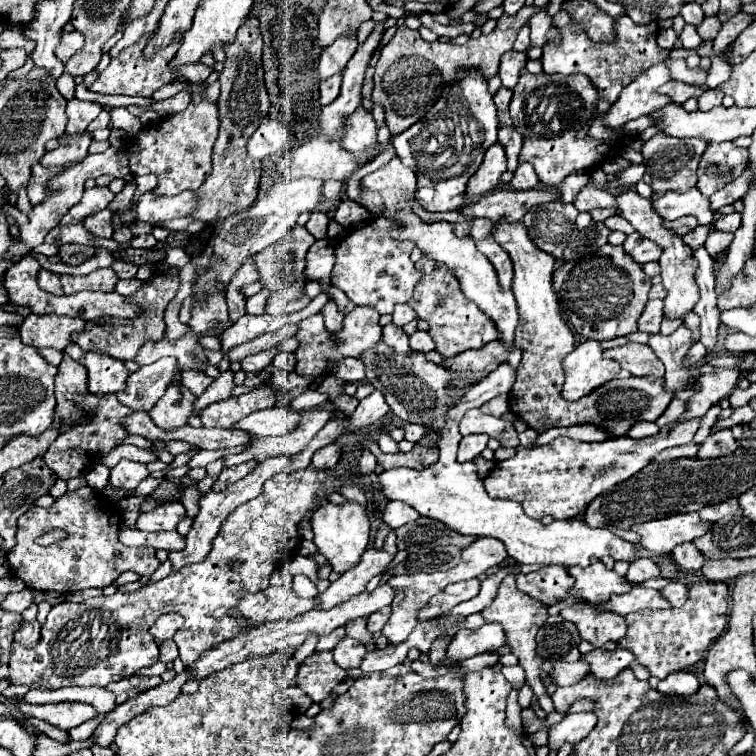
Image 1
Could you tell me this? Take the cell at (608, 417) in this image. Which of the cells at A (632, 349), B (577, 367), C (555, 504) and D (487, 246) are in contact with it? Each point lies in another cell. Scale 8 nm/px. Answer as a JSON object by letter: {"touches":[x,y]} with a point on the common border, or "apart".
{"A":{"touches":[647,376]},"B":{"touches":[564,381]},"C":{"touches":[618,436]},"D":{"touches":[507,254]}}

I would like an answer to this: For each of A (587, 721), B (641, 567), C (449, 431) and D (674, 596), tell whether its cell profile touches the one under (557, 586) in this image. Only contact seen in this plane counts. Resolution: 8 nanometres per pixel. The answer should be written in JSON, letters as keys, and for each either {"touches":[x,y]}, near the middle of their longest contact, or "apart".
{"A":"apart","B":"apart","C":{"touches":[556,563]},"D":"apart"}

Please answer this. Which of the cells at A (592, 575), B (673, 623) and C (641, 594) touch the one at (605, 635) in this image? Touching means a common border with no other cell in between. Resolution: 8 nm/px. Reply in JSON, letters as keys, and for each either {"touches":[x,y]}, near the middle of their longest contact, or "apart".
{"A":{"touches":[591,603]},"B":{"touches":[626,630]},"C":{"touches":[610,611]}}

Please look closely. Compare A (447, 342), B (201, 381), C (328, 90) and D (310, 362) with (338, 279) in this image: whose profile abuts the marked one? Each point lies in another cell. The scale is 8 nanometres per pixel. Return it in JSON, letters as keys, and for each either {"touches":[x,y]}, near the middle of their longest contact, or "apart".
{"A":{"touches":[417,283]},"B":"apart","C":"apart","D":{"touches":[370,307]}}

